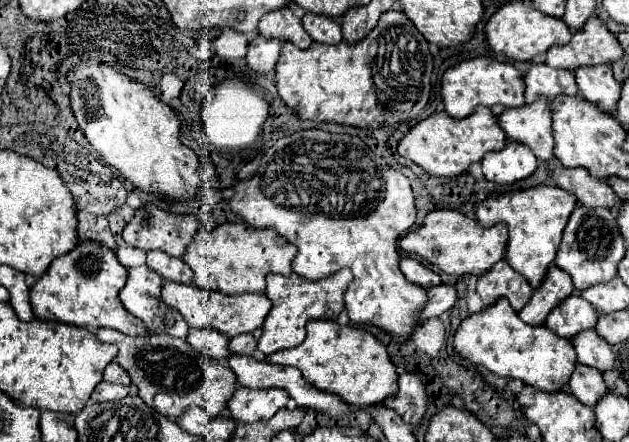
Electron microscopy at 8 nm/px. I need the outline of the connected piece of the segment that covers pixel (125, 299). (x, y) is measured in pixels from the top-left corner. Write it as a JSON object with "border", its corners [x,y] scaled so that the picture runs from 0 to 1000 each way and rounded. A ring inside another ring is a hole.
{"border":[[[224,600],[224,604],[208,604],[205,609],[205,631],[202,631],[202,645],[192,654],[189,663],[189,676],[192,686],[199,690],[199,699],[221,717],[234,744],[240,753],[266,753],[266,758],[275,758],[275,762],[297,762],[300,753],[300,735],[294,731],[294,722],[288,717],[285,704],[275,704],[272,695],[266,695],[259,681],[256,681],[256,649],[259,649],[259,631],[240,613],[234,600]]]}

